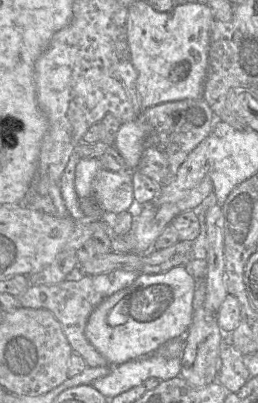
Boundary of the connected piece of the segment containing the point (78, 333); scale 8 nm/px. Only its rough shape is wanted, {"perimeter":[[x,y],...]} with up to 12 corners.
{"perimeter":[[138,272],[79,275],[29,286],[21,307],[49,310],[87,367],[108,361],[85,336],[106,298]]}

